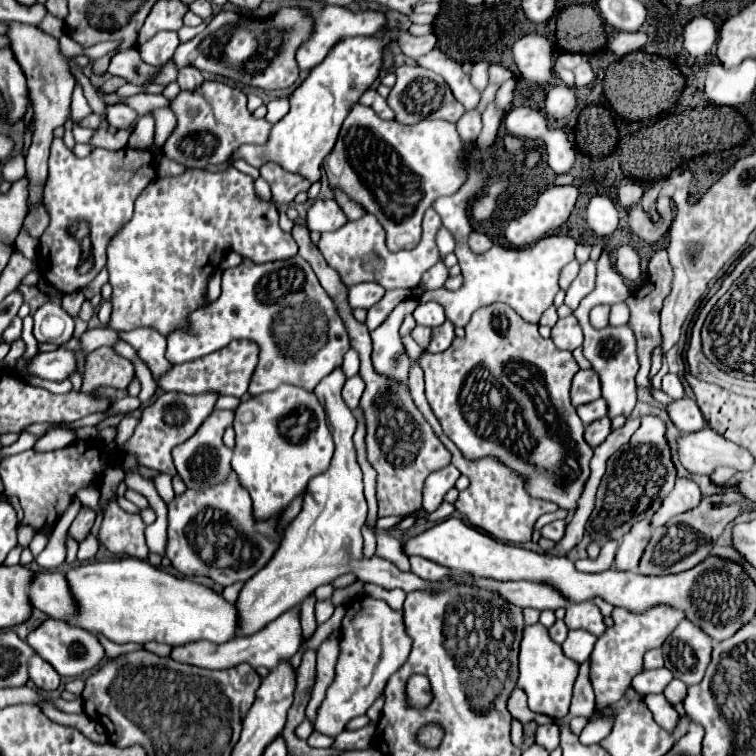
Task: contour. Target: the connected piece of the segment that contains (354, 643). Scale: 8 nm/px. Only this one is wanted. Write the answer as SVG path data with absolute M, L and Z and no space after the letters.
M364 596L360 602L350 602L342 620L340 656L336 664L336 678L326 692L324 704L316 718L316 730L328 736L338 736L346 722L364 716L368 708L384 696L388 678L400 668L412 650L412 638L406 634L404 612L392 610L384 600Z

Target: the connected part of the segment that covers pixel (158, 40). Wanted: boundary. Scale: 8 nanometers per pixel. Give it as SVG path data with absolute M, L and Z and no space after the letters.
M160 32L154 38L150 38L146 44L142 44L138 50L146 64L162 66L174 56L178 44L180 42L178 42L176 32Z

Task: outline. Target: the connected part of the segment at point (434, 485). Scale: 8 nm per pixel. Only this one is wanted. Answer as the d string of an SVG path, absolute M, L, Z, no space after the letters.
M448 464L446 468L432 472L432 476L428 476L426 486L424 486L424 510L426 512L434 512L438 508L438 504L444 500L444 494L454 488L454 482L460 478L460 470L452 464Z

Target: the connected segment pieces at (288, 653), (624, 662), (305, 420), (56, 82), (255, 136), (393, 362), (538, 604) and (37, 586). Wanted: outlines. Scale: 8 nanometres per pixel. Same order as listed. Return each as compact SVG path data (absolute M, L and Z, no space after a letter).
M292 608L288 612L284 612L282 616L278 616L274 622L270 622L268 626L264 626L260 632L252 634L252 636L240 636L236 640L230 640L228 644L184 644L180 648L172 648L170 658L176 662L186 662L192 666L200 666L200 668L210 668L210 670L222 670L222 668L232 668L238 666L242 662L250 664L252 668L258 666L266 666L266 668L276 668L276 664L292 658L298 648L300 648L300 608Z
M668 606L652 608L644 614L632 614L624 608L614 608L612 618L614 618L614 626L608 628L606 634L598 638L598 646L594 646L592 652L590 680L592 680L598 706L608 706L620 700L624 690L630 686L632 678L642 672L644 652L650 648L660 648L666 636L672 632L672 628L676 628L676 624L684 620L684 614Z
M280 384L272 392L266 392L256 398L250 398L248 402L242 402L234 410L234 414L236 414L234 416L236 448L232 458L232 470L236 472L240 486L250 492L252 516L256 520L270 520L272 516L286 510L294 498L302 496L308 488L308 482L314 476L328 470L330 466L334 444L332 444L330 430L326 426L324 408L318 402L314 392L308 392L292 384Z
M4 22L8 32L6 36L10 38L10 46L16 54L18 64L22 66L26 78L28 78L28 88L30 88L30 98L34 102L34 118L36 118L36 130L32 134L32 144L26 154L26 180L28 180L28 210L34 208L36 204L42 202L44 196L44 182L48 176L48 154L50 154L50 144L52 144L52 130L58 126L64 126L66 120L70 120L70 98L74 90L74 76L68 70L68 60L60 52L60 44L54 36L42 32L38 26L22 24L22 22Z
M206 80L196 90L182 90L170 108L176 114L176 128L162 146L166 158L180 162L188 168L204 168L206 164L226 162L228 156L242 144L266 144L272 124L256 120L246 108L246 94L224 82Z
M406 298L392 310L388 320L380 328L370 332L374 342L374 350L372 350L374 370L386 378L392 378L404 384L408 384L408 372L410 372L412 360L406 354L406 348L402 344L398 330L402 326L404 316L412 314L418 304L420 304L418 298Z
M478 578L476 584L504 592L504 596L508 596L508 600L512 600L512 604L520 604L522 608L556 610L556 608L568 604L558 592L552 592L552 588L544 588L544 584L532 584L526 580L520 580L520 582L498 582L496 580L494 582L494 580Z
M38 572L30 588L32 604L50 618L72 622L78 616L78 604L62 572Z

